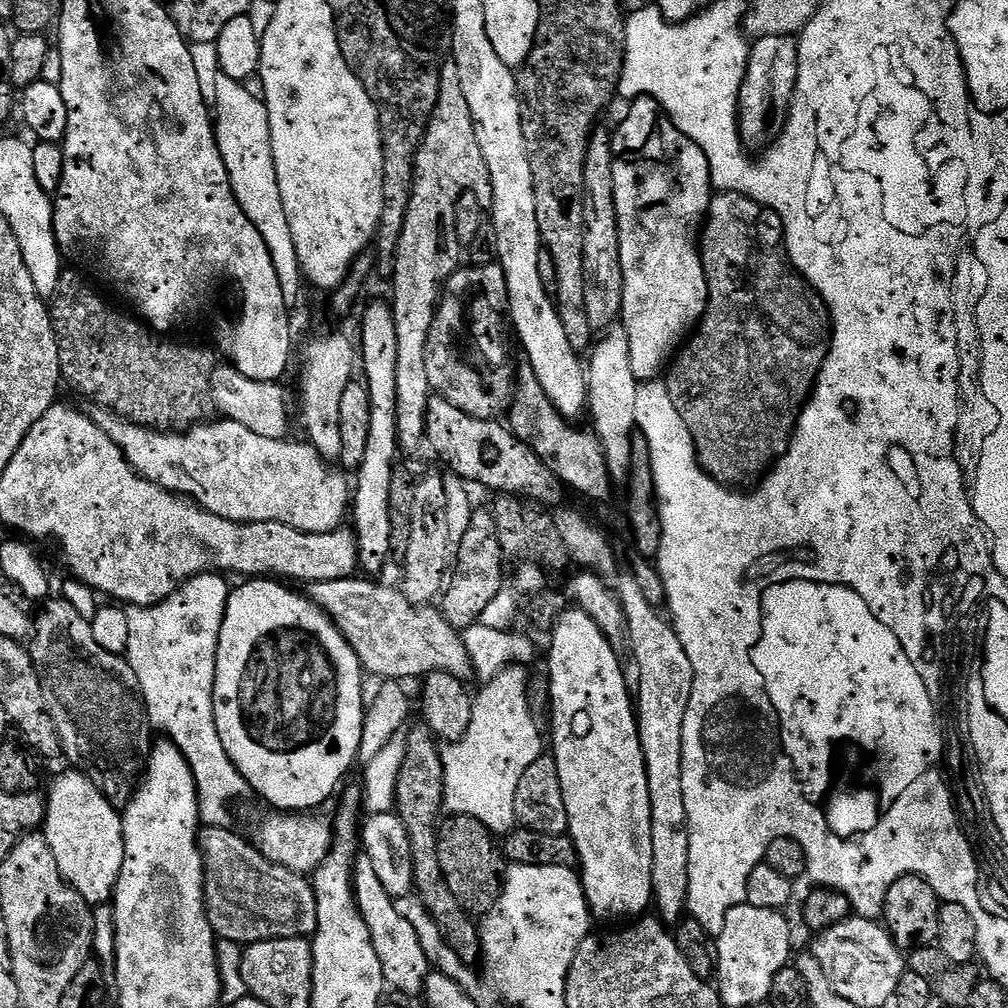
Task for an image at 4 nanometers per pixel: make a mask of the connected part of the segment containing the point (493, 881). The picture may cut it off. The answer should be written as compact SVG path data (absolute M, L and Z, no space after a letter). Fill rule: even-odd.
M449 815L439 825L436 841L438 862L442 866L444 881L450 886L450 894L458 898L469 916L487 916L502 894L506 875L506 861L497 837L485 824L478 822L478 818Z

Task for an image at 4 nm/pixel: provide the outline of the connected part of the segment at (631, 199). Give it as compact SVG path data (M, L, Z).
M639 96L627 107L624 121L612 132L614 206L618 210L618 246L624 279L620 315L630 342L630 370L634 370L636 381L647 382L657 379L671 365L686 337L704 317L708 287L700 261L698 233L708 215L714 189L706 154L674 126L658 101Z

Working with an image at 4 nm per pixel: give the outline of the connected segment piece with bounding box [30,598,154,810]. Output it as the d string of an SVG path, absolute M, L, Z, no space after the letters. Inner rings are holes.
M63 598L52 599L45 599L42 604L44 609L35 613L30 651L42 682L48 712L58 730L63 759L68 759L73 769L87 775L113 807L123 810L136 793L152 756L154 743L154 729L148 722L148 710L144 707L138 678L124 656L110 654L94 642L92 621L82 618L74 606Z

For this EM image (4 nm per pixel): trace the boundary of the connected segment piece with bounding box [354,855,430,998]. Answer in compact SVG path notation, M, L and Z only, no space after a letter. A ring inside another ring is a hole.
M361 855L358 867L354 872L354 887L356 890L356 903L360 905L360 913L370 930L370 938L374 950L378 950L378 958L382 962L382 974L385 985L389 989L405 992L409 998L423 993L424 981L430 975L430 965L426 954L422 950L422 942L418 942L418 934L414 934L414 926L402 918L396 909L396 900L386 894L386 886L374 874L374 866L370 866L370 858Z

